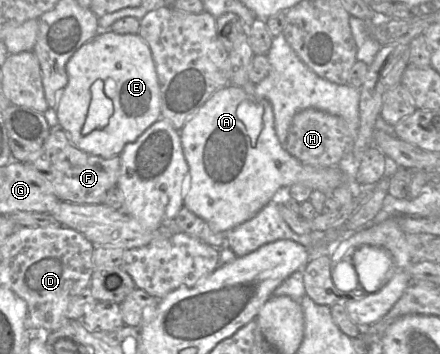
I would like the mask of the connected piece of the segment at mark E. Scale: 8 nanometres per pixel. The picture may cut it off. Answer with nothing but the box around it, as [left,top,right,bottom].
[57,30,161,158]

